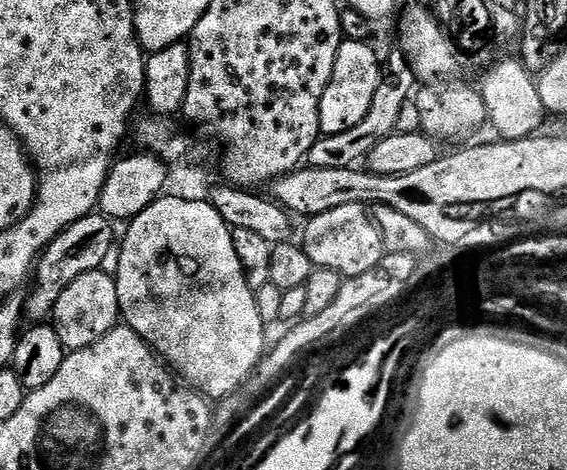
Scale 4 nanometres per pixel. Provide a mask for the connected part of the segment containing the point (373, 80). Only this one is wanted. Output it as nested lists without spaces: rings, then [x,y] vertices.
[[[343,39],[340,50],[336,54],[328,88],[318,100],[323,136],[335,136],[344,134],[344,130],[352,130],[356,122],[364,120],[364,114],[368,114],[372,106],[372,98],[376,98],[376,86],[380,86],[384,68],[378,65],[378,56],[374,53],[373,46],[368,43],[365,39]]]

